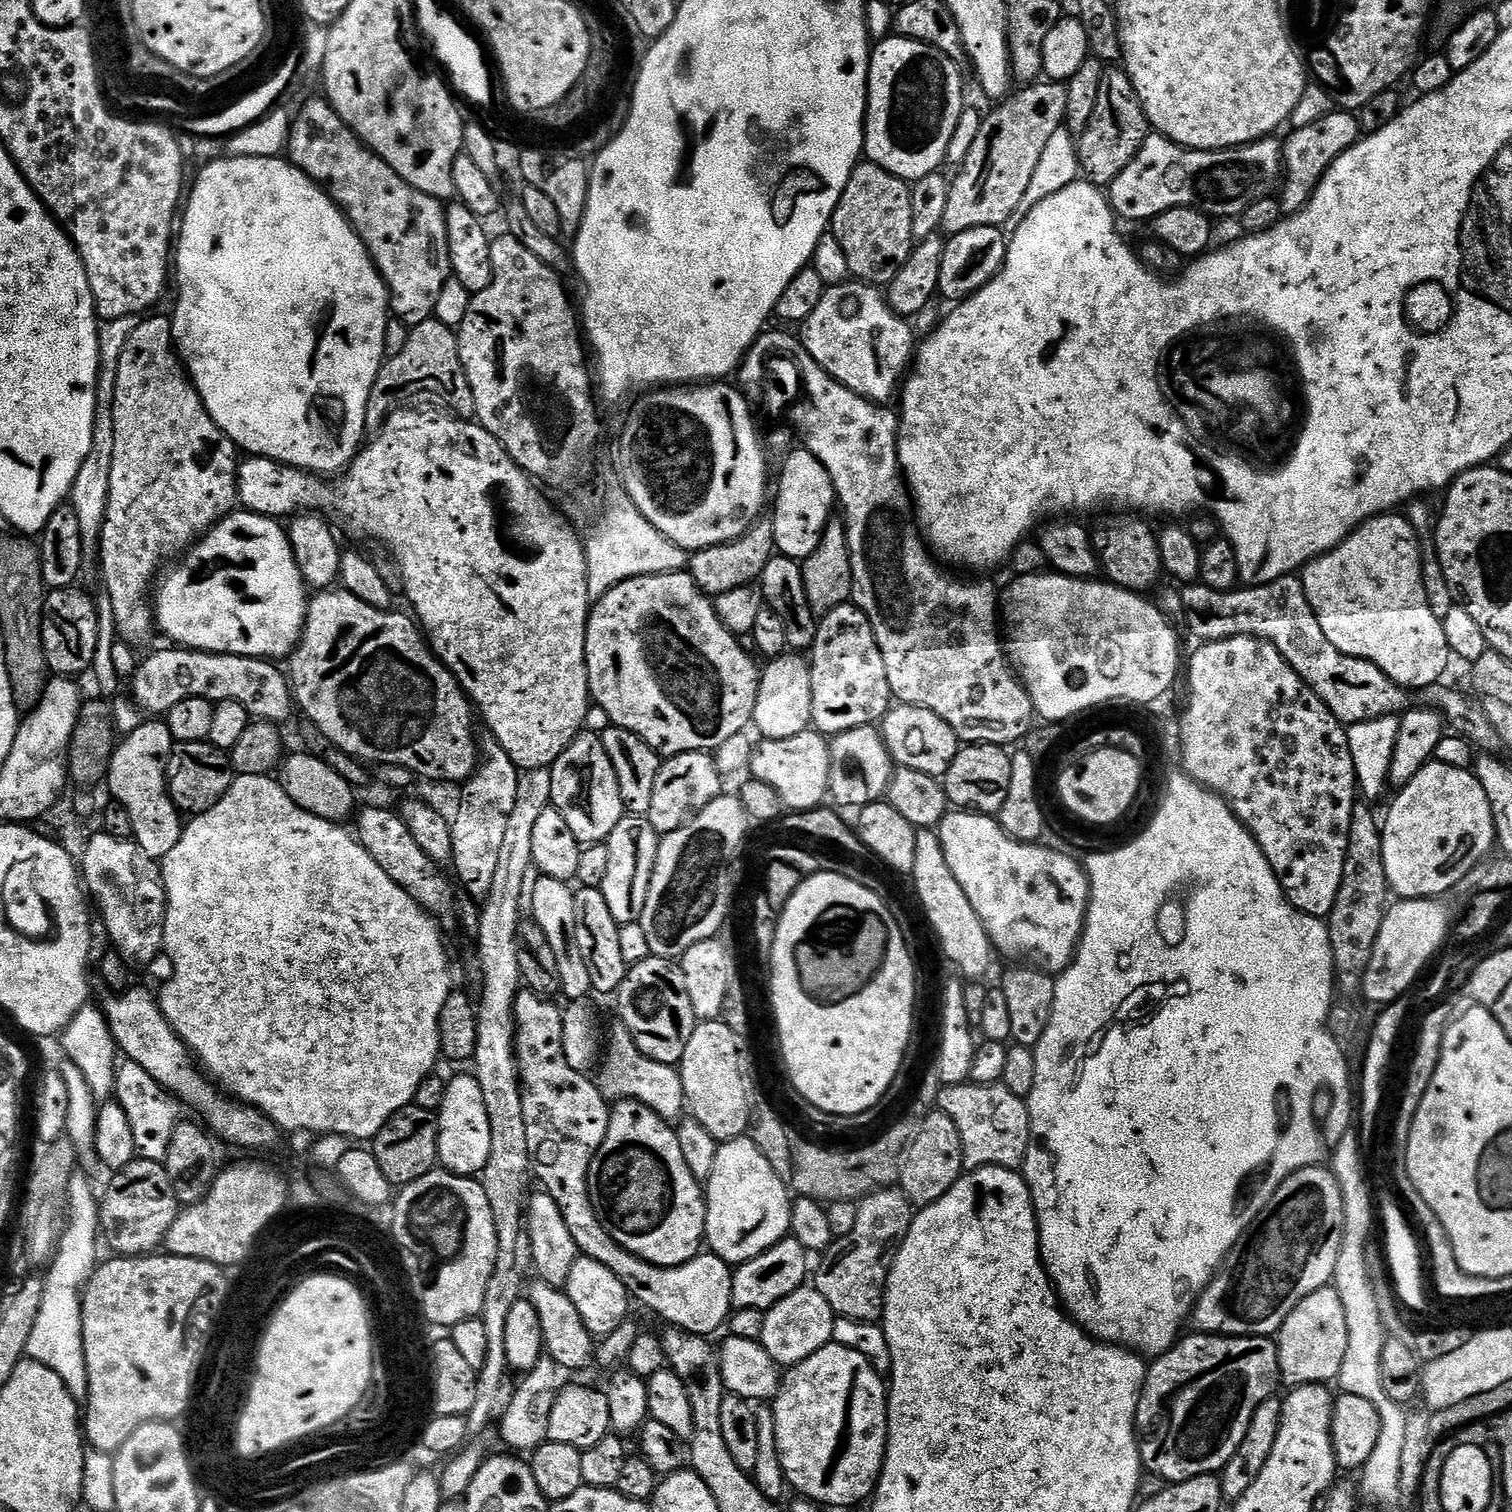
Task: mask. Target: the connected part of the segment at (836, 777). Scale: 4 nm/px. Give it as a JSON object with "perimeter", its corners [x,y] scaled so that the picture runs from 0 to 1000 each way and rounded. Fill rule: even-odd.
{"perimeter":[[[593,465],[588,468],[581,481],[573,479],[550,487],[548,493],[548,523],[550,528],[552,528],[556,532],[556,535],[568,536],[573,532],[579,532],[585,528],[587,519],[590,517],[591,506],[602,509],[610,509],[610,512],[624,515],[636,494],[636,490],[632,487],[628,479],[620,475],[620,472],[607,467]],[[581,481],[585,489],[582,487]]]}

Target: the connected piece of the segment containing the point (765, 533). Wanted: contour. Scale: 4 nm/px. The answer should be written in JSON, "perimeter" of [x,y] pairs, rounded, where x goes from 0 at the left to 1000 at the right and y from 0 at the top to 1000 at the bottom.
{"perimeter":[[[503,343],[497,347],[485,358],[476,360],[464,365],[457,366],[456,373],[454,373],[454,378],[458,380],[459,385],[462,388],[466,394],[473,396],[483,390],[488,390],[494,386],[499,387],[502,384],[504,377],[507,377],[507,372],[509,372],[513,365],[513,356],[511,350],[511,345]]]}

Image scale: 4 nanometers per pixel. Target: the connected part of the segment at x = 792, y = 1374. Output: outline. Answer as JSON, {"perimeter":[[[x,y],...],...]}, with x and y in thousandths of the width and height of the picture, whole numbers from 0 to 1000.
{"perimeter":[[[551,888],[544,890],[544,893],[536,896],[536,898],[533,898],[529,902],[524,903],[518,908],[516,920],[513,921],[509,931],[513,938],[515,964],[519,966],[519,978],[522,982],[523,986],[524,984],[531,991],[538,993],[546,998],[563,997],[565,995],[570,994],[571,991],[572,994],[579,987],[587,956],[587,919],[585,911],[567,893]]]}

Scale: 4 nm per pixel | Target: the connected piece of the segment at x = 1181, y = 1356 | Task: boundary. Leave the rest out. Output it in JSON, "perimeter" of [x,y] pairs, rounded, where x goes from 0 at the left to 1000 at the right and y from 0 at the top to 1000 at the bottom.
{"perimeter":[[[814,882],[790,883],[784,883],[773,894],[761,900],[758,920],[751,935],[754,943],[766,941],[767,931],[772,936],[771,950],[755,949],[753,952],[756,970],[771,980],[809,974],[819,956],[821,956],[829,933],[845,923],[844,913],[845,915],[847,912],[843,886]]]}

